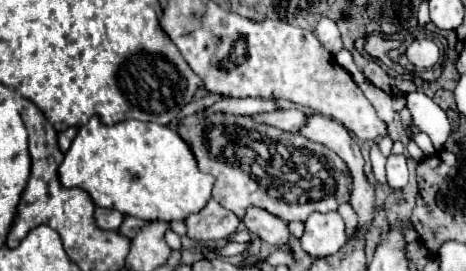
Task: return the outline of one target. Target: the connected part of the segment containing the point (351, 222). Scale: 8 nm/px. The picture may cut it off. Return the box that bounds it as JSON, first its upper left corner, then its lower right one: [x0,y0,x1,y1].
[338,203,358,239]

